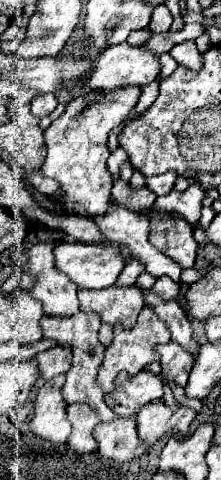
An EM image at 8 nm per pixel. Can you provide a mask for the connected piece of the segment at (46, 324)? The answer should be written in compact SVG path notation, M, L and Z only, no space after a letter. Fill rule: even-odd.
M76 312L74 316L68 316L68 318L42 316L42 320L40 320L44 338L54 340L58 346L72 350L72 366L66 372L66 382L62 386L64 402L66 404L76 404L76 402L88 404L88 406L92 406L92 410L96 410L96 414L102 418L102 422L110 422L110 420L116 420L116 414L106 406L104 394L96 386L96 372L98 372L98 366L100 366L102 354L104 354L104 346L98 342L100 324L102 324L100 318L92 312Z

